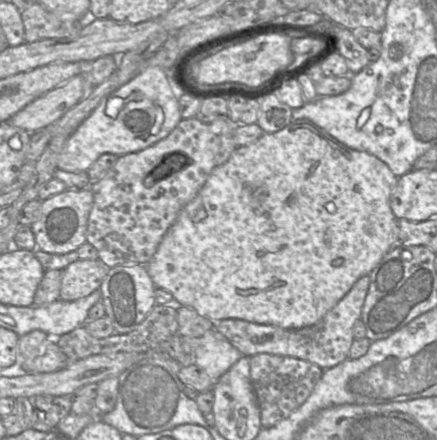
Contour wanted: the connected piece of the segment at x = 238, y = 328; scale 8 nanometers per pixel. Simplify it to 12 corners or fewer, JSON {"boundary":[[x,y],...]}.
{"boundary":[[361,277],[319,322],[282,329],[214,322],[243,356],[309,361],[349,358],[369,284]]}

